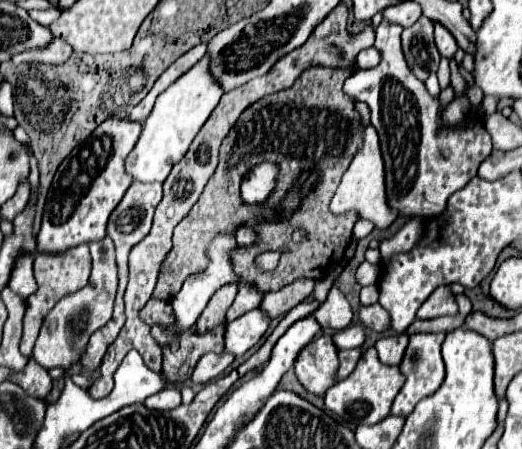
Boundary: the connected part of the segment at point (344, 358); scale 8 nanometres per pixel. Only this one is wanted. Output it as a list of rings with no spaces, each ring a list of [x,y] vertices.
[[[350,349],[350,351],[340,351],[340,353],[338,353],[340,365],[338,365],[338,371],[336,371],[336,381],[346,379],[346,377],[354,371],[360,355],[362,355],[360,349]]]

